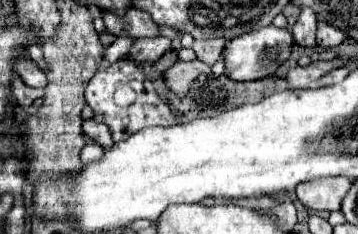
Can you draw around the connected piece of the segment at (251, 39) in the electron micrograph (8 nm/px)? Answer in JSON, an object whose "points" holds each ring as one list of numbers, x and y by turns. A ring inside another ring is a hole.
{"points":[[262,27,246,35,240,35,230,43,226,43,224,47,226,75,232,81,258,81,264,77,272,77,276,69,290,59,292,45,294,45,292,33,288,29,278,29,278,27]]}

